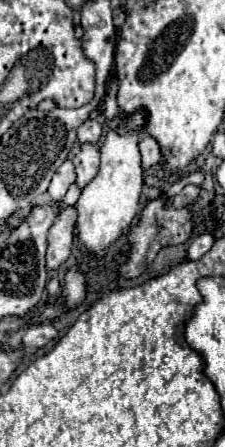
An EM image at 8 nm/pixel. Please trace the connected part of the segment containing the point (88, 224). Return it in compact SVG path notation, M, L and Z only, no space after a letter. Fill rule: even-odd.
M135 110L131 114L123 114L117 128L111 128L101 146L101 166L93 182L83 188L75 208L79 212L77 218L77 236L79 242L93 254L103 256L105 250L131 226L133 218L139 210L139 196L143 190L143 166L139 140L145 130L147 114L145 110Z

